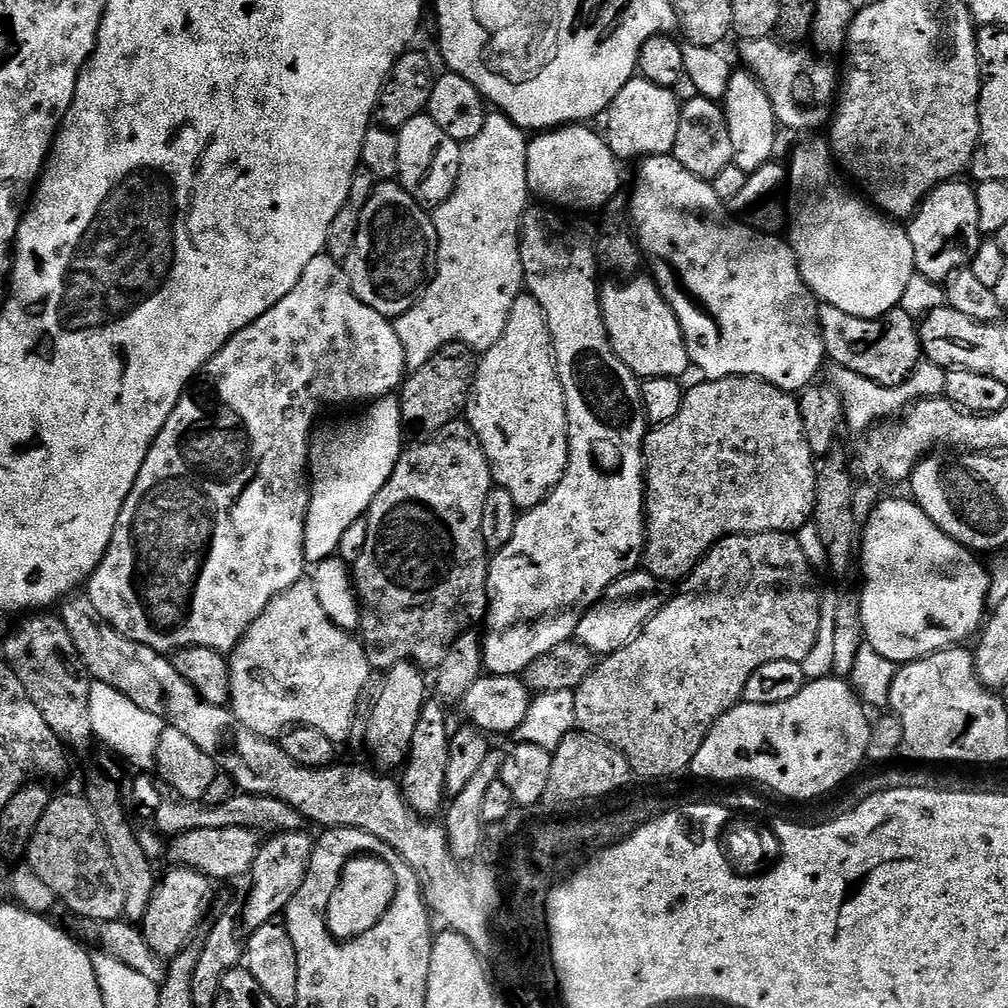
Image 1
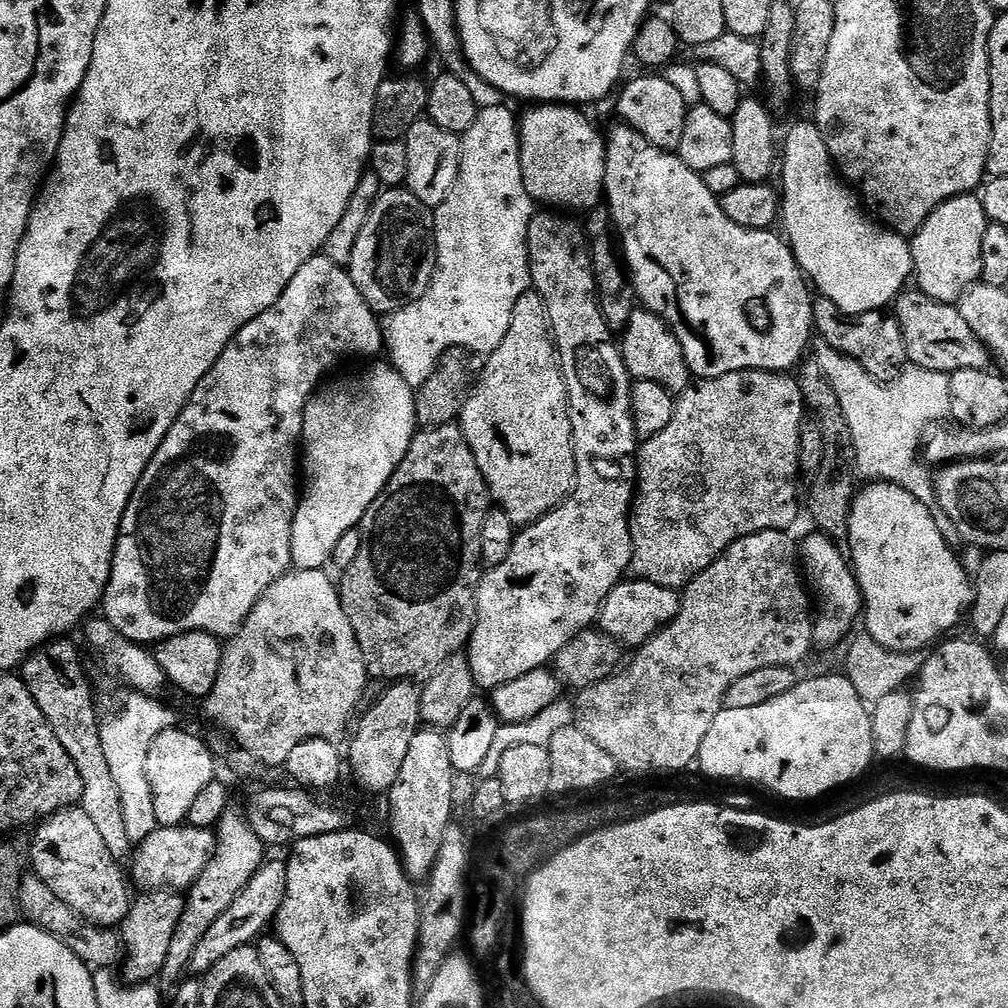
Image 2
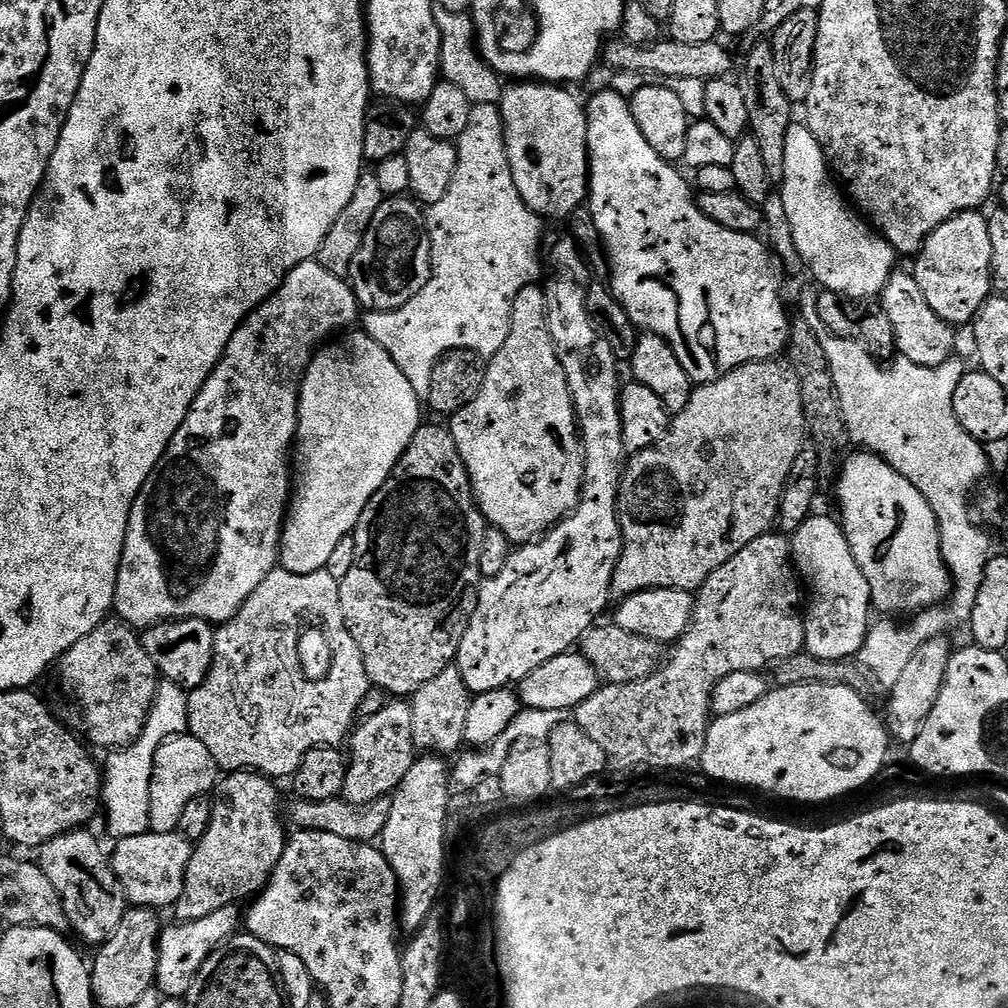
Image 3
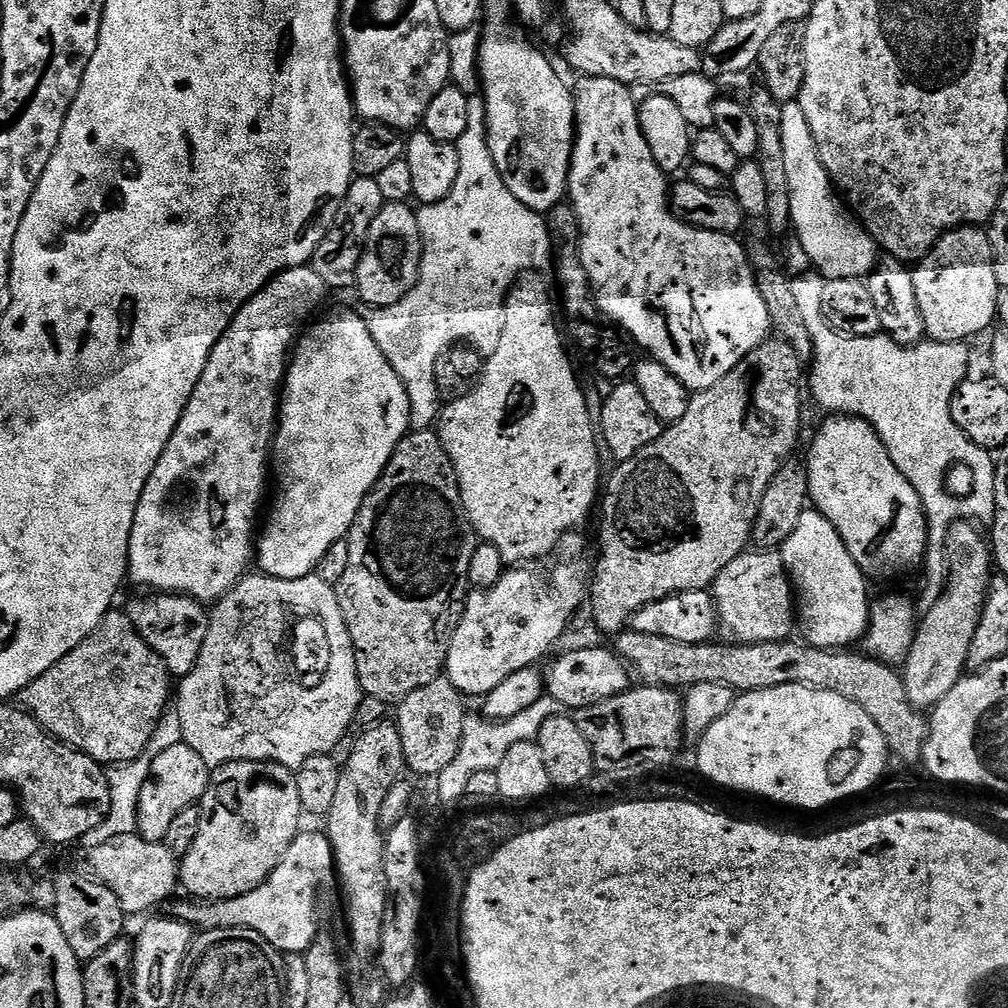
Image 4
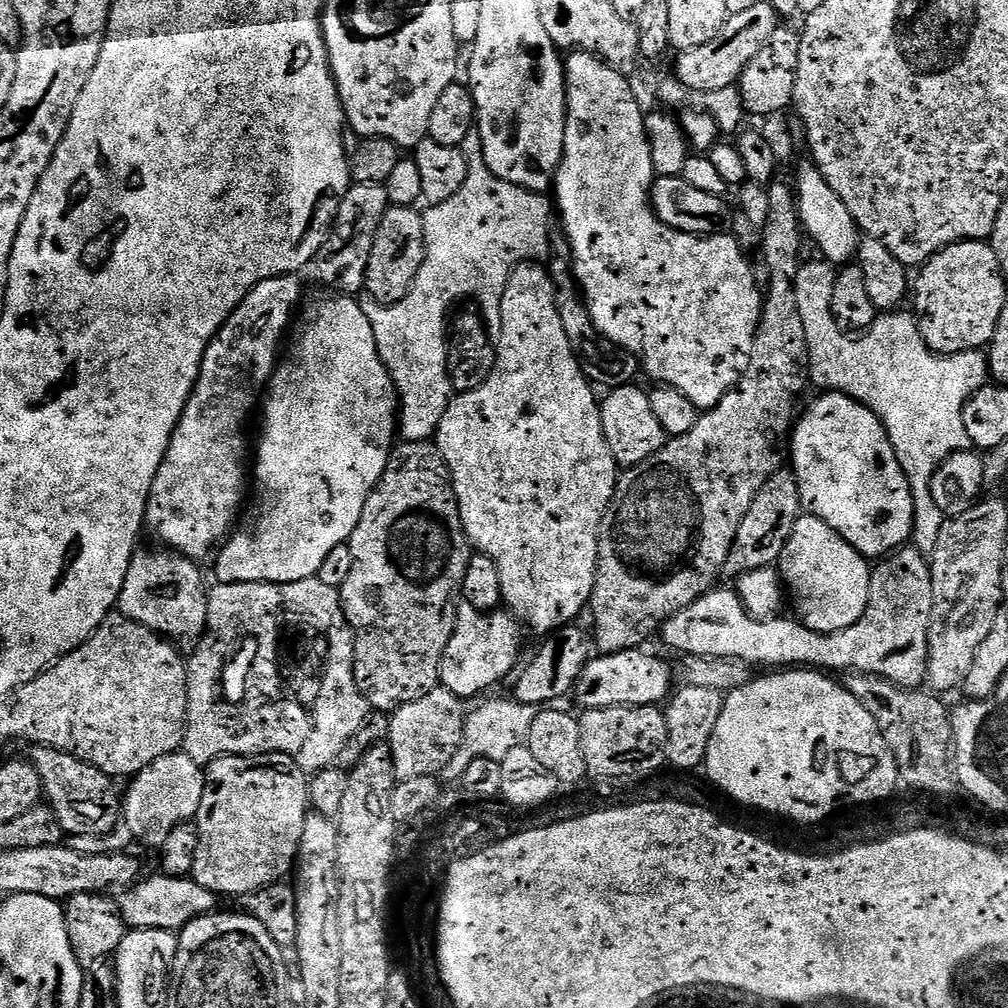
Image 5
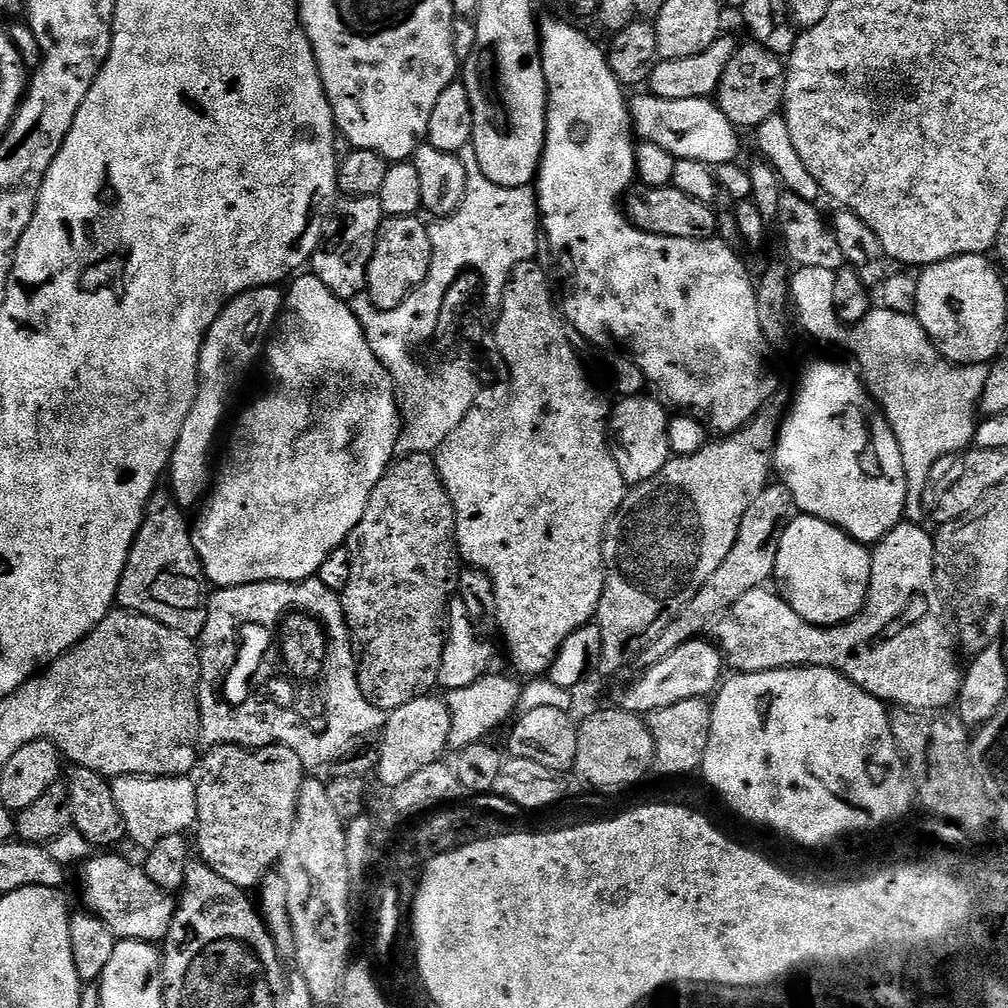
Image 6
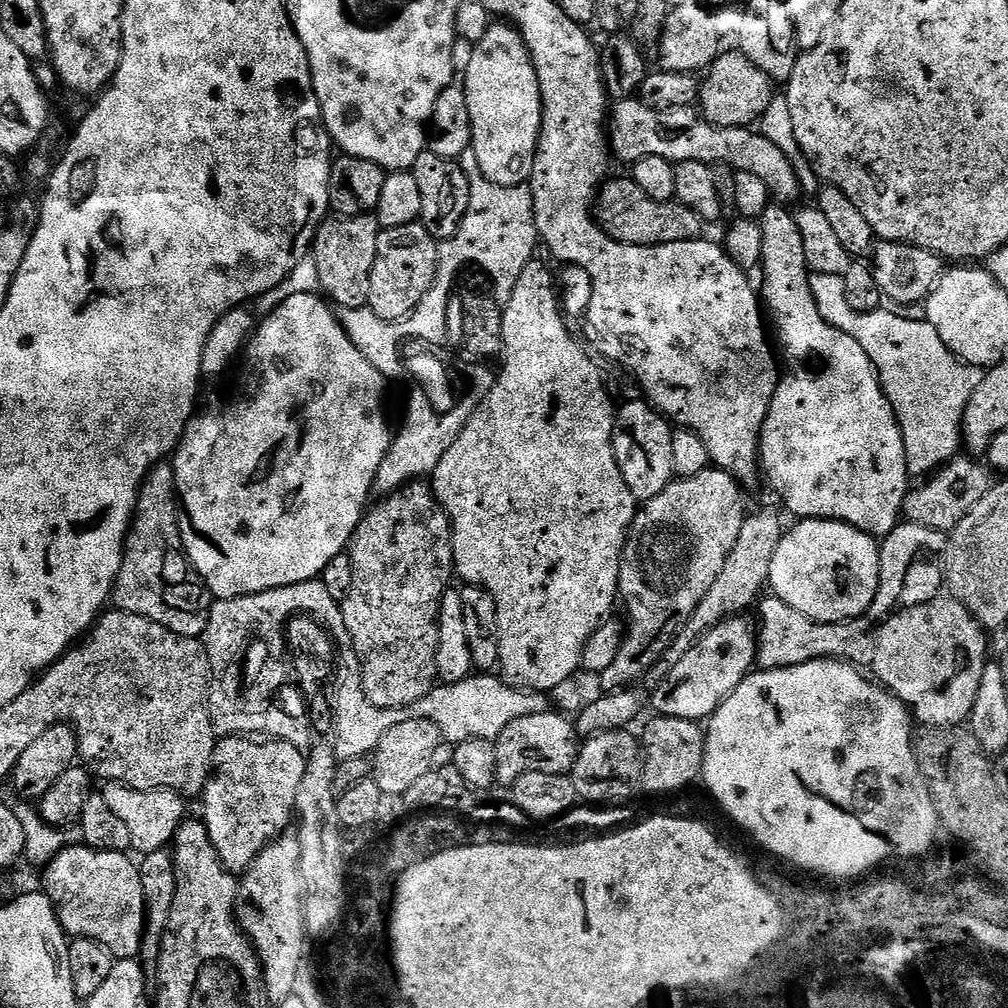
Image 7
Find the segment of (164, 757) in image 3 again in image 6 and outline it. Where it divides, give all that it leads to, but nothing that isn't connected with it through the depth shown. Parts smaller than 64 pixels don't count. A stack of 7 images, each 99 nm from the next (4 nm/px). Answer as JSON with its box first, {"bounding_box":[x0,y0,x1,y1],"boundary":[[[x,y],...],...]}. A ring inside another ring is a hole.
{"bounding_box":[111,776,196,849],"boundary":[[[117,776],[111,786],[127,839],[141,844],[141,849],[154,847],[169,834],[184,834],[196,827],[195,779],[188,776]]]}

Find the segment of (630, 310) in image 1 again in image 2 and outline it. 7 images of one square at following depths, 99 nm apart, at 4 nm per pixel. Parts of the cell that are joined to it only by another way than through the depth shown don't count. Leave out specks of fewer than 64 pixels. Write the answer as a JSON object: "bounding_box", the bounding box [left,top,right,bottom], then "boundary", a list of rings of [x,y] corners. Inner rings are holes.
{"bounding_box":[618,306,694,394],"boundary":[[[643,306],[637,307],[636,313],[624,327],[622,339],[624,341],[619,341],[618,347],[633,381],[658,382],[658,386],[666,386],[666,390],[673,394],[686,391],[693,383],[694,377],[688,368],[686,354],[682,354],[678,338],[657,312],[650,312]]]}

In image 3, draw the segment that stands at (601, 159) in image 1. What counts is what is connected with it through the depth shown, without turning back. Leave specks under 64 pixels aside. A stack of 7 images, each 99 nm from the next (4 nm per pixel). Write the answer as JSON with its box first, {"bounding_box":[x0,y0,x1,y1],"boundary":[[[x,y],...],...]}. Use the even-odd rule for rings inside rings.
{"bounding_box":[499,82,588,221],"boundary":[[[512,82],[503,89],[499,102],[514,186],[529,210],[549,221],[567,221],[577,208],[585,207],[588,198],[588,113],[568,92],[567,87],[543,82]]]}

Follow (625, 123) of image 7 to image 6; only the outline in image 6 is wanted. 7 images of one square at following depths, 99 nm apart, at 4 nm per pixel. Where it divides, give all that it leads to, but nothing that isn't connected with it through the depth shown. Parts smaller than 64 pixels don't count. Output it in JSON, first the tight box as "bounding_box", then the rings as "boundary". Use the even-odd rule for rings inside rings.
{"bounding_box":[630,94,740,166],"boundary":[[[651,94],[631,97],[630,111],[635,135],[641,141],[657,144],[675,156],[677,160],[697,160],[709,166],[731,164],[740,152],[740,136],[736,125],[722,114],[722,110],[712,98],[658,98]]]}

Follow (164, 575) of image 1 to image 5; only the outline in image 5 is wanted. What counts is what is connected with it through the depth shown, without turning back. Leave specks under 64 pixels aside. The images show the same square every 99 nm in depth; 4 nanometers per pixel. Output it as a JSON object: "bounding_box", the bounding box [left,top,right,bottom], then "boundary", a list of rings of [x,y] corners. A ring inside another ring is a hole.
{"bounding_box":[147,274,300,562],"boundary":[[[289,274],[258,282],[258,286],[254,286],[250,294],[242,298],[240,305],[233,310],[216,337],[208,343],[208,349],[200,363],[196,385],[186,402],[186,410],[182,410],[182,418],[170,438],[166,458],[162,466],[158,466],[158,474],[154,478],[154,486],[148,499],[147,531],[152,531],[163,547],[181,552],[191,560],[204,562],[208,555],[209,559],[233,531],[232,523],[236,520],[236,511],[239,510],[240,499],[244,496],[244,440],[240,437],[240,431],[243,430],[248,415],[255,408],[257,411],[262,393],[276,370],[278,353],[281,351],[280,339],[283,338],[288,323],[289,328],[293,323],[294,313],[297,311],[296,303],[300,300],[300,278],[299,275]]]}

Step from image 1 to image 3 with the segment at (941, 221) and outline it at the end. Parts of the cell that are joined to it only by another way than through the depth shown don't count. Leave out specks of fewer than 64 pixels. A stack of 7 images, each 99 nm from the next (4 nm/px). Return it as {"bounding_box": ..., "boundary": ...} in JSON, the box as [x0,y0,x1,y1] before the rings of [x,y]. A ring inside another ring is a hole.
{"bounding_box":[914,210,994,325],"boundary":[[[977,210],[950,218],[950,222],[938,226],[938,230],[928,236],[914,263],[916,281],[922,286],[922,294],[926,294],[926,302],[930,302],[930,310],[947,324],[971,325],[978,310],[994,292],[988,216]]]}

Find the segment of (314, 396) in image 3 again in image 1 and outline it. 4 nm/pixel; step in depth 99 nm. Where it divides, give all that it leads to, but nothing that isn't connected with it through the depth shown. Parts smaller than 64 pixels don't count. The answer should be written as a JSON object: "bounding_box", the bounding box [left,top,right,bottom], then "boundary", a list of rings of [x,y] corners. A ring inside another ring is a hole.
{"bounding_box":[304,395,406,565],"boundary":[[[395,395],[382,396],[367,408],[365,416],[348,420],[333,432],[313,435],[310,441],[310,495],[304,531],[304,559],[309,565],[318,565],[339,553],[342,534],[354,522],[365,519],[378,490],[394,474],[394,466],[405,447],[406,429],[399,399]]]}

